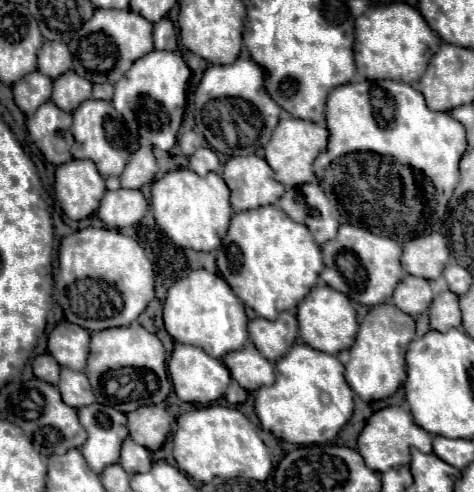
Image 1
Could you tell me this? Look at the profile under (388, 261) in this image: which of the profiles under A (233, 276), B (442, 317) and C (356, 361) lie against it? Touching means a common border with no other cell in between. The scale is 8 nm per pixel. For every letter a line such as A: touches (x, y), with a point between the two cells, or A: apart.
A: touches (322, 261)
B: apart
C: touches (378, 303)

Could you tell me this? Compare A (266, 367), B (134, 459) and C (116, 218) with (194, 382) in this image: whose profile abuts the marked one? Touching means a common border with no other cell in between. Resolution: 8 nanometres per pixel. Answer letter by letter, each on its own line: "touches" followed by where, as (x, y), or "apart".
A: touches (227, 367)
B: apart
C: apart

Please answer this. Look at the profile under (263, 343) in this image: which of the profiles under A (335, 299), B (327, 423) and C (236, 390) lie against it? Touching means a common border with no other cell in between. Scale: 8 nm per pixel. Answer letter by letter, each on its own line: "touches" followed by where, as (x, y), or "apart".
A: touches (297, 324)
B: touches (286, 352)
C: apart

